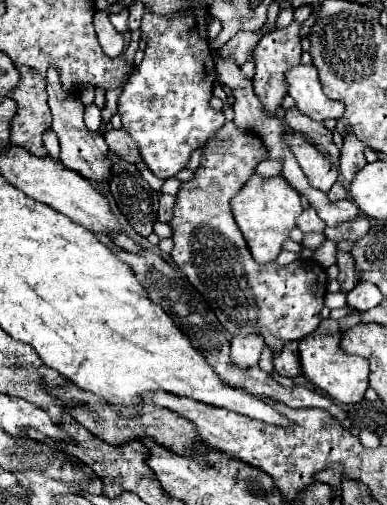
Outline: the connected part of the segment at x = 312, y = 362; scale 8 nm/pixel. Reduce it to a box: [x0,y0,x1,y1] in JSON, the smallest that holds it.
[299,318,369,404]

